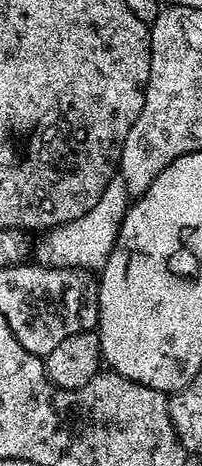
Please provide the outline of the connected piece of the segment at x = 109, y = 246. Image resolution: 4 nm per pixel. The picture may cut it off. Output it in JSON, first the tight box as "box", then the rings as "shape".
{"box":[44,178,127,269],"shape":[[[119,178],[112,179],[110,185],[106,185],[106,193],[98,197],[98,205],[90,209],[82,217],[78,217],[69,223],[62,223],[58,227],[51,228],[47,232],[48,240],[44,243],[44,255],[47,266],[62,267],[65,269],[85,269],[84,267],[103,268],[104,262],[110,257],[110,253],[116,244],[116,238],[120,232],[120,223],[124,219],[127,210],[126,192],[124,184]]]}

